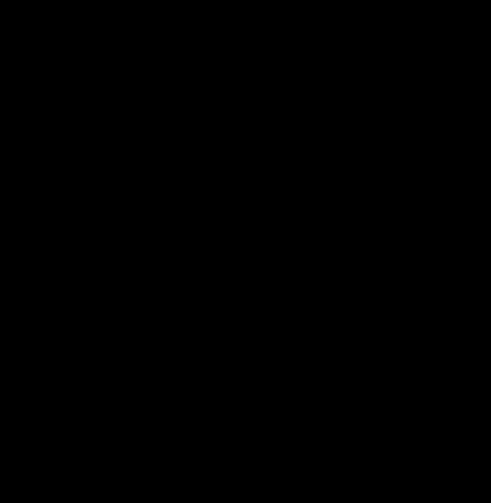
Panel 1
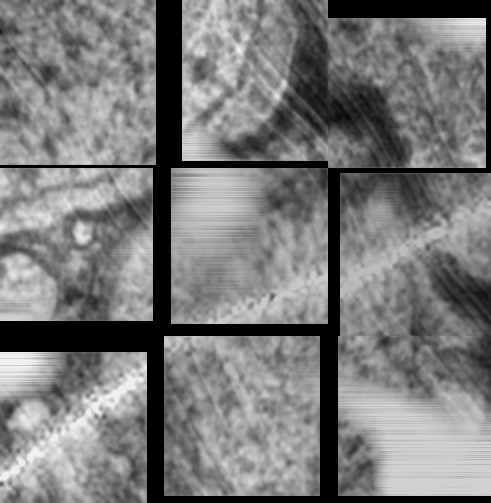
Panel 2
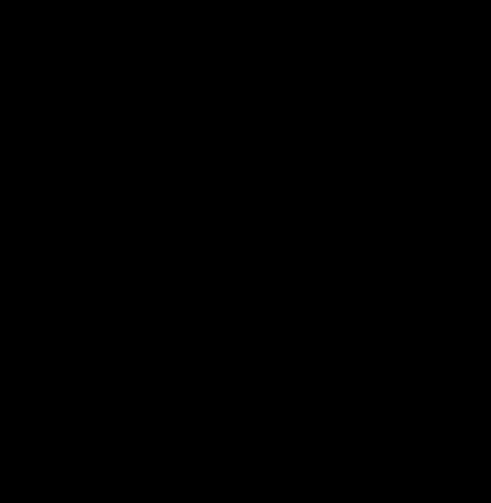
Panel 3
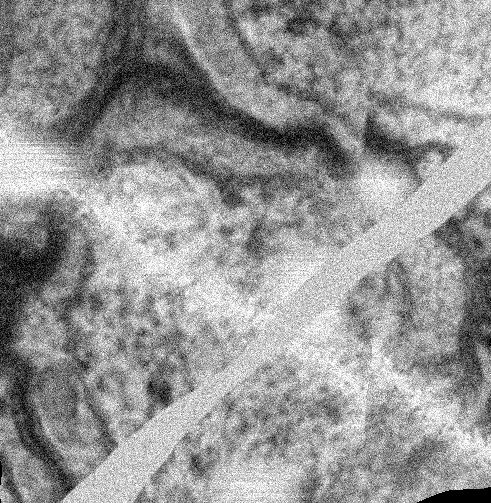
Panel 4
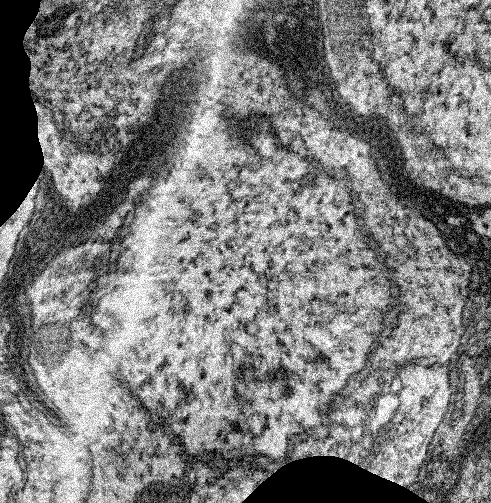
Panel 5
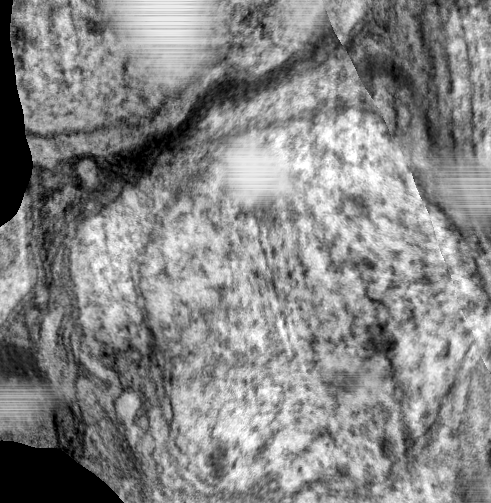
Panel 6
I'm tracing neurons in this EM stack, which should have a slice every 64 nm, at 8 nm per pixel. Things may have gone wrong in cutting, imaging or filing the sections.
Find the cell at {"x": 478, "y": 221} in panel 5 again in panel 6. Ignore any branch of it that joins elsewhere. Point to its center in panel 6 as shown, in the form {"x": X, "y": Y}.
{"x": 84, "y": 168}

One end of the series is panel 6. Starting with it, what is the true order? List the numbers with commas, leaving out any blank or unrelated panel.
6, 4, 5, 2

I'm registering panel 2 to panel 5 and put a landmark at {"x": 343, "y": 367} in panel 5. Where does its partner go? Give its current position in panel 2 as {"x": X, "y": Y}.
{"x": 175, "y": 412}

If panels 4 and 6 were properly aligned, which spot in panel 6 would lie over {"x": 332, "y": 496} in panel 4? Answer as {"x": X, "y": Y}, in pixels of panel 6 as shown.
{"x": 195, "y": 477}

